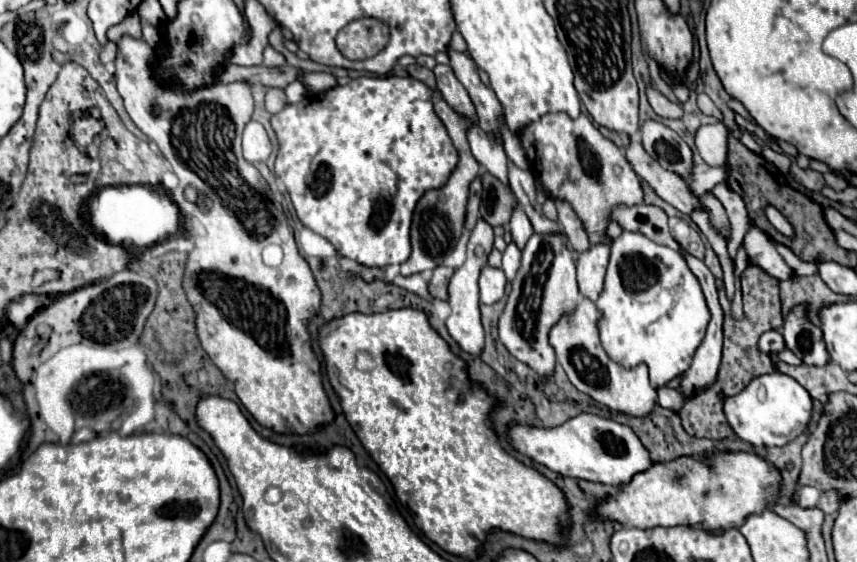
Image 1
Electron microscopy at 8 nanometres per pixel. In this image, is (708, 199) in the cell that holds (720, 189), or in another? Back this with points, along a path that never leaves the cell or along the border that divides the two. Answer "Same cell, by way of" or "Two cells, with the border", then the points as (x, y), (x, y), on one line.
Two cells, with the border (711, 191), (711, 194), (721, 202), (723, 208), (727, 211), (731, 225), (731, 237), (728, 239)

